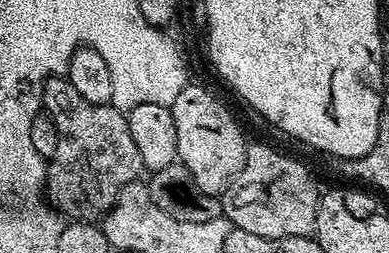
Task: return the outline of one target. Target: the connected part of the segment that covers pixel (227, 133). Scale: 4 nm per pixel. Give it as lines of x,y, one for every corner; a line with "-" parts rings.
195,84
184,86
171,107
178,132
177,159
190,168
202,192
223,195
224,189
242,172
248,155
249,143
244,142
239,120
206,87

